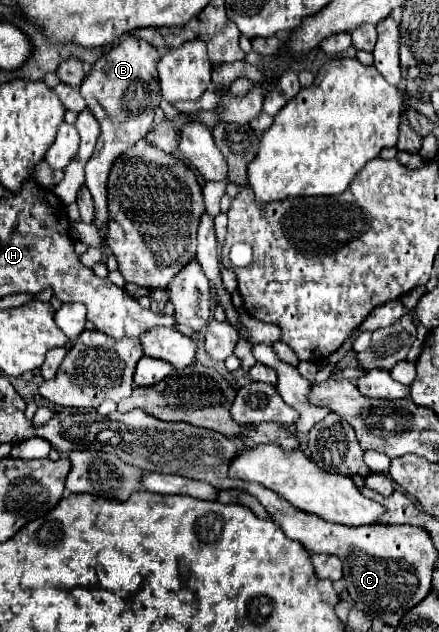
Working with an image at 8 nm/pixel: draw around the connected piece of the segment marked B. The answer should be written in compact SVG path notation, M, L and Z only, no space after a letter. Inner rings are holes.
M124 36L120 44L116 44L108 54L100 56L92 70L86 74L80 94L88 104L88 110L100 124L100 136L86 164L86 186L94 198L94 220L92 224L102 228L108 224L108 204L106 204L106 176L110 172L110 164L118 158L118 154L126 152L132 144L142 140L152 126L154 112L162 100L158 70L156 64L160 60L158 50L138 36Z

